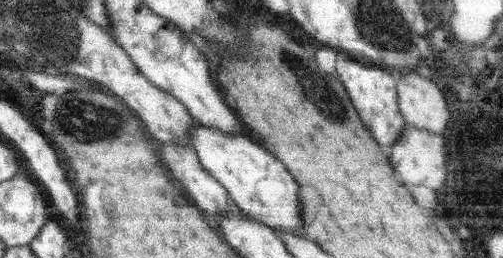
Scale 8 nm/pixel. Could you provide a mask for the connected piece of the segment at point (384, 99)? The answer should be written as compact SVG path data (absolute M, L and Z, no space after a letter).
M344 52L336 53L334 68L338 81L344 85L352 105L356 107L360 121L372 133L372 137L378 141L378 145L390 148L393 143L398 142L404 132L404 125L407 123L402 118L396 103L396 86L393 73L382 67L369 65L363 60L353 59Z

